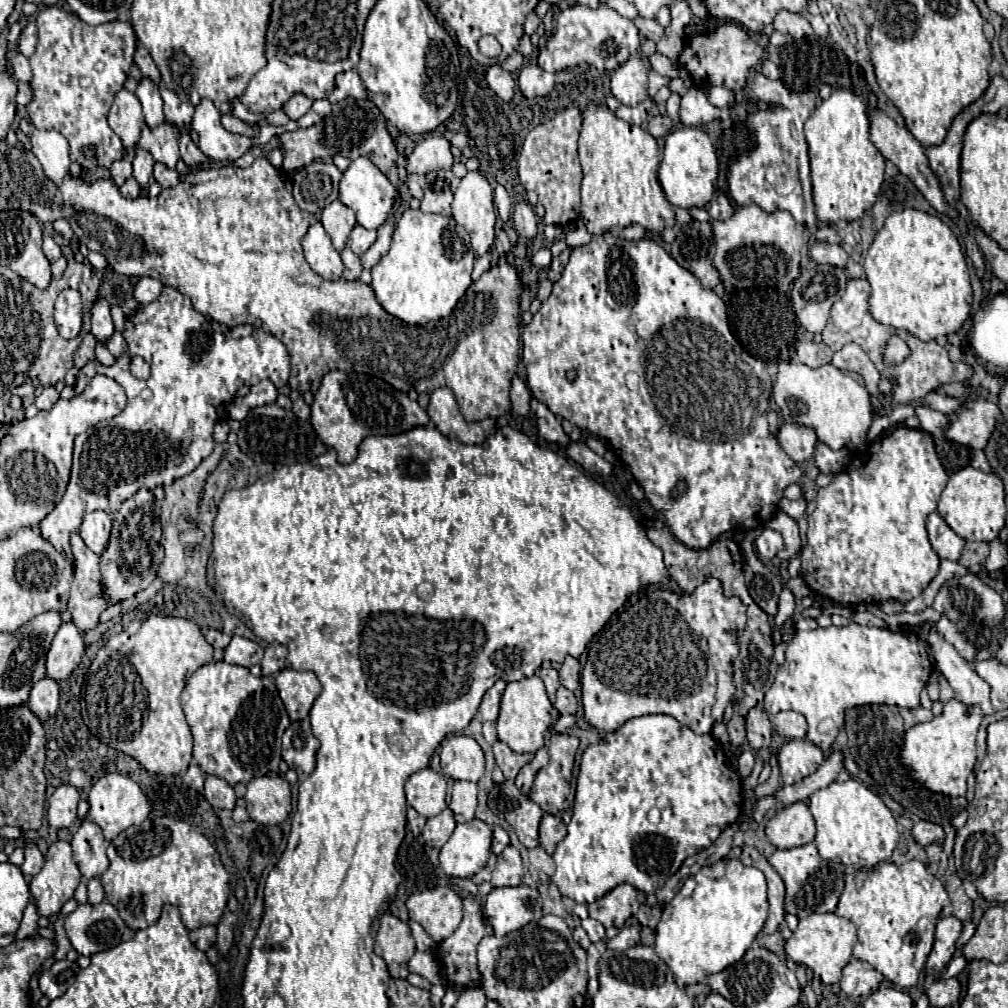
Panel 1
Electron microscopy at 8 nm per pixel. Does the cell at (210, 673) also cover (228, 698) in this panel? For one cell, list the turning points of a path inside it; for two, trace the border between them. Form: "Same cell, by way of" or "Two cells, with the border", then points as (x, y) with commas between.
Same cell, by way of (221, 695)

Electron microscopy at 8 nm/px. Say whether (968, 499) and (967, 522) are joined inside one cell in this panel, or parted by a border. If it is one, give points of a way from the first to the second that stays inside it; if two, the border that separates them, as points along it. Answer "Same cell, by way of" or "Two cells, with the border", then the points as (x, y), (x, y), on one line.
Same cell, by way of (970, 511)

